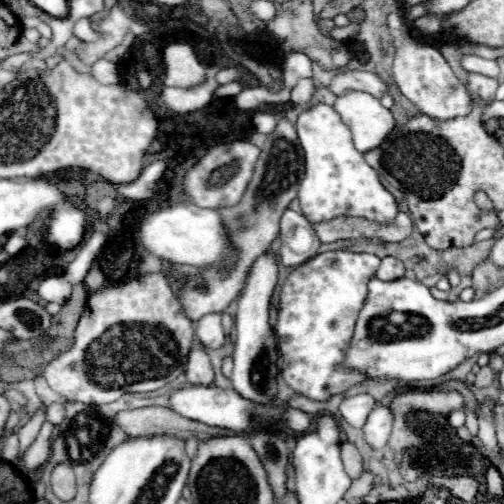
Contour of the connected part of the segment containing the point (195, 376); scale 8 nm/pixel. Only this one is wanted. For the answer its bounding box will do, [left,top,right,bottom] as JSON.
[186,348,214,386]

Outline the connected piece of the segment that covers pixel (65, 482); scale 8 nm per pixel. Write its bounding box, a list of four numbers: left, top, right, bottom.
[52,464,76,502]

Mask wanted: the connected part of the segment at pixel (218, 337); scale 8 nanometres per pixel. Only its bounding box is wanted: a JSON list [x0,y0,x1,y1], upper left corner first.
[194,314,226,348]

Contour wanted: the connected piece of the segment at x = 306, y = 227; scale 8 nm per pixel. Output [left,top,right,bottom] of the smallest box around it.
[280,210,320,266]

